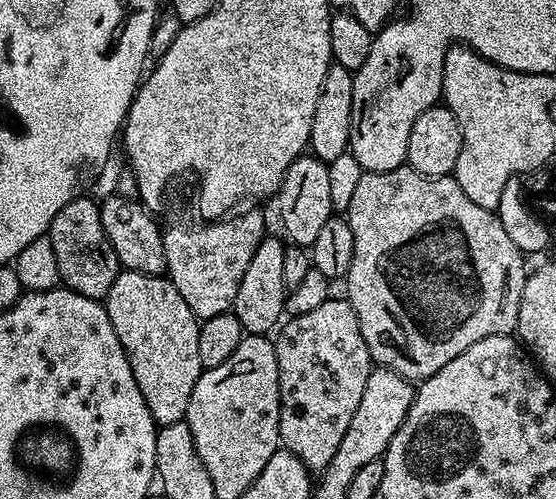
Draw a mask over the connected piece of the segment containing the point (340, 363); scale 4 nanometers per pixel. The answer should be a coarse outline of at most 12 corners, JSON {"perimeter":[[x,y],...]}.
{"perimeter":[[347,298],[274,343],[280,442],[319,474],[374,361]]}

